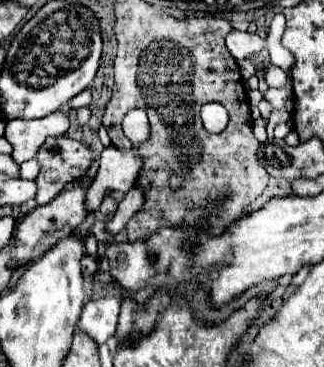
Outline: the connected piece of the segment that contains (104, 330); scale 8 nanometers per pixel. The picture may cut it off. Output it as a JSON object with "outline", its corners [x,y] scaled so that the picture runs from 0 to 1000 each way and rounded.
{"outline":[[[361,779],[330,785],[324,812],[262,828],[250,872],[244,872],[250,905],[262,905],[275,921],[287,921],[293,937],[330,932],[355,910],[367,834],[373,834],[367,785]]]}

